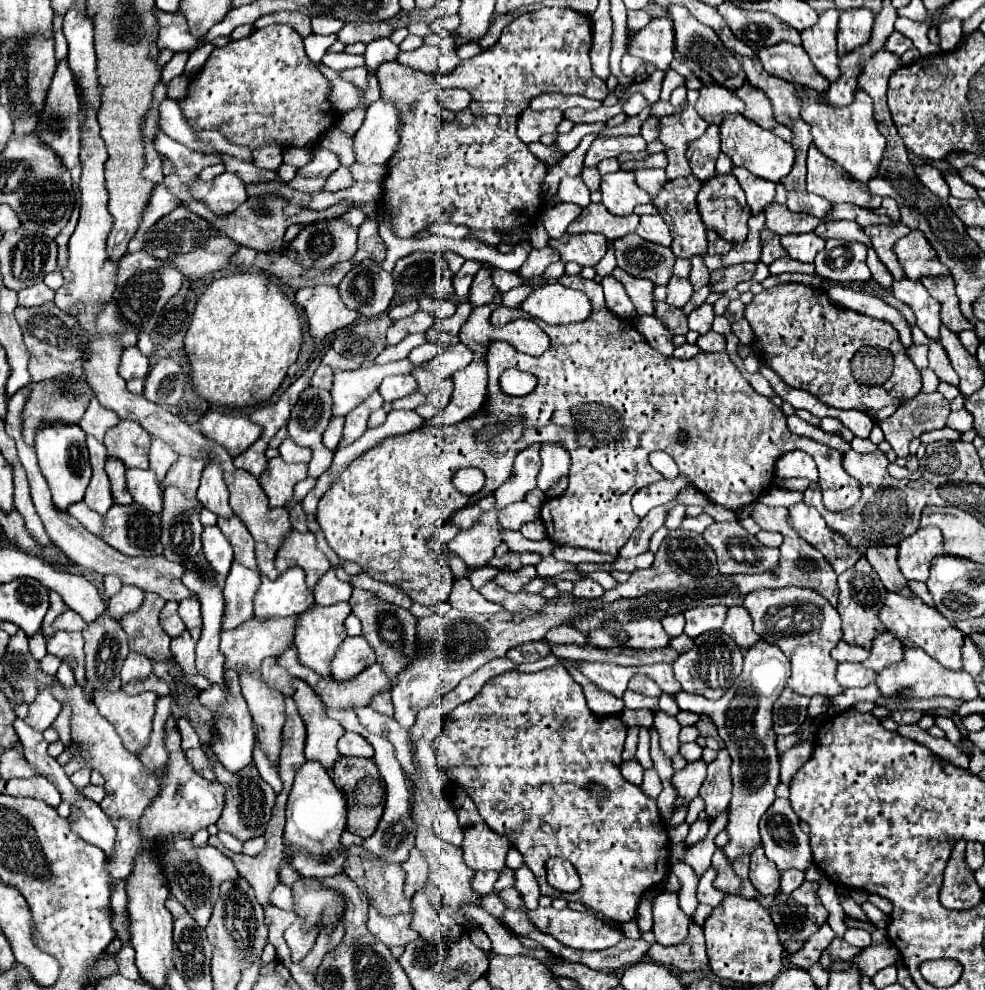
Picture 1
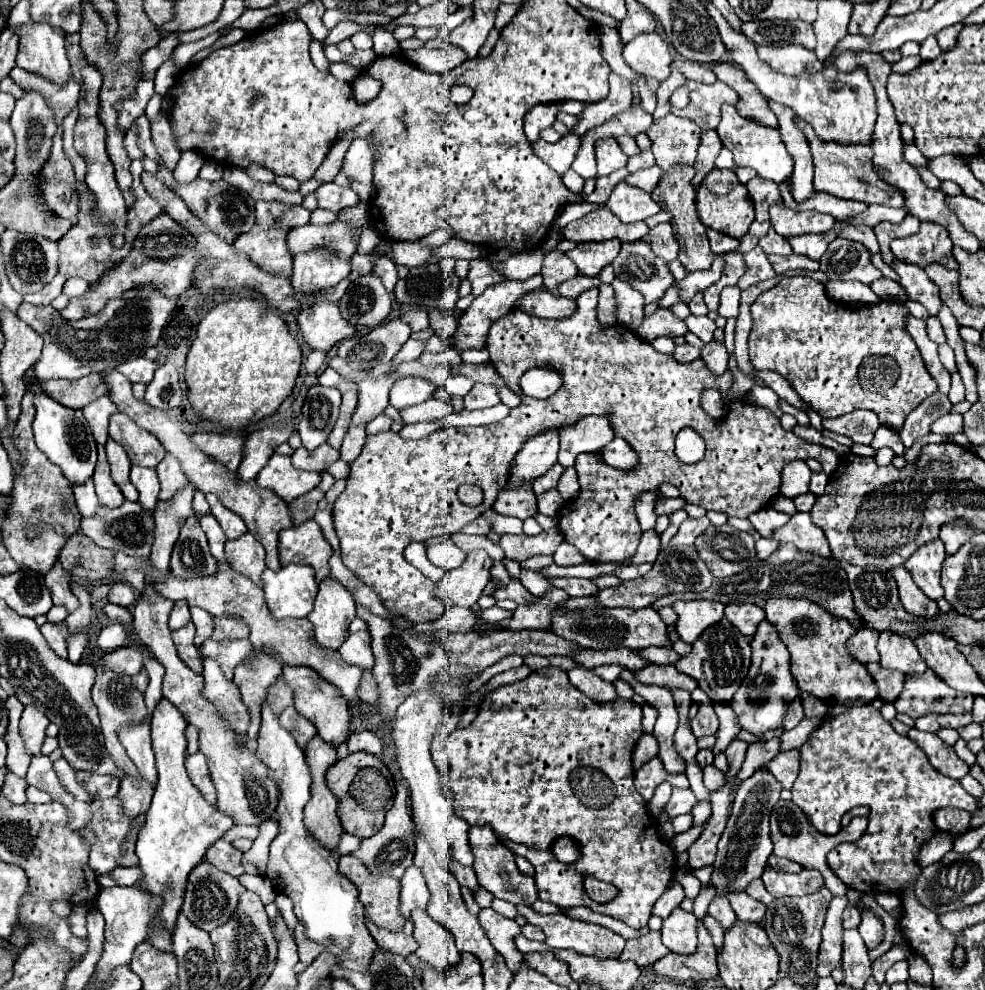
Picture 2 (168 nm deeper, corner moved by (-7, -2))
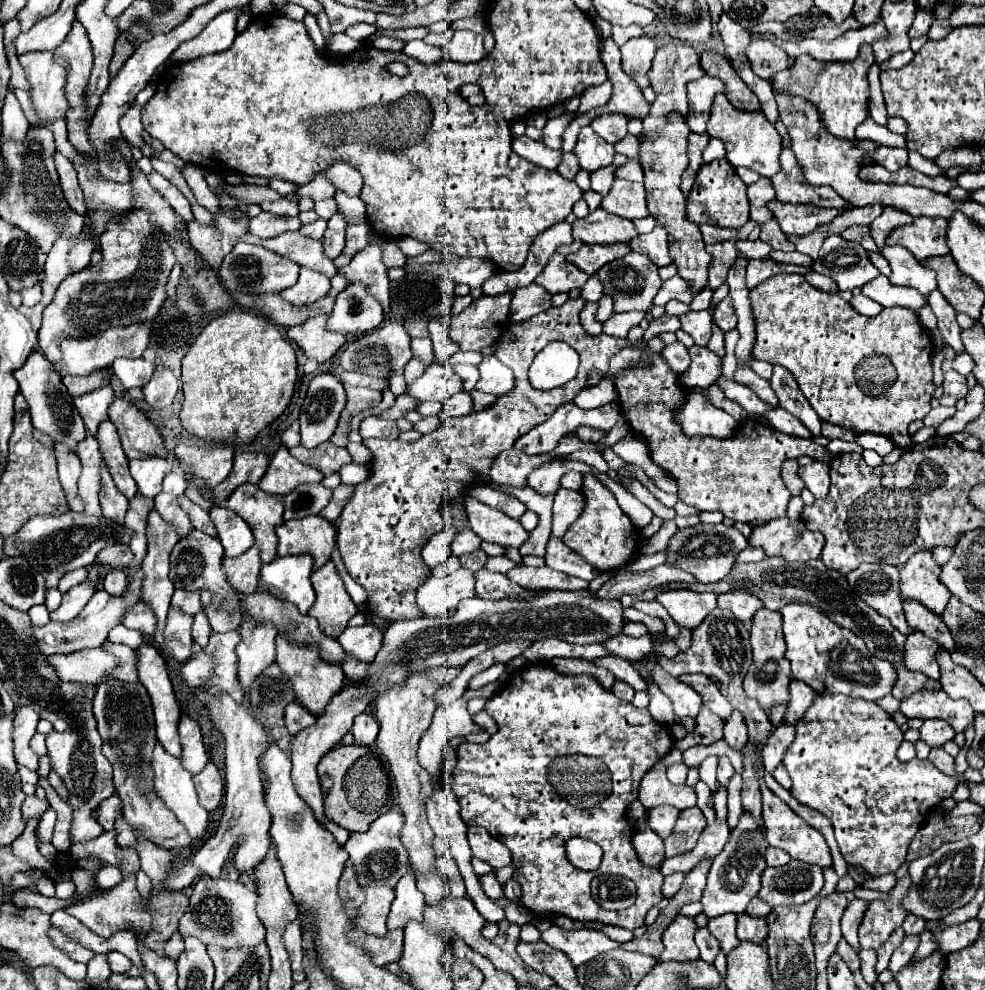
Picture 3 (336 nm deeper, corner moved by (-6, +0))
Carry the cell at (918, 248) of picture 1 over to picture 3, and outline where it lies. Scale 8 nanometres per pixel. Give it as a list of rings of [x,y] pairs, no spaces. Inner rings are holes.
[[[913,218],[911,224],[897,228],[889,238],[887,246],[899,244],[907,248],[919,262],[949,254],[945,244],[947,220],[943,218]]]

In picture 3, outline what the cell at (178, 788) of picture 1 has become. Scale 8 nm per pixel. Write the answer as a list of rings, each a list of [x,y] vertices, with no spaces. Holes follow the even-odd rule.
[[[143,644],[137,650],[137,664],[139,664],[139,680],[147,688],[149,696],[151,696],[151,702],[153,702],[157,740],[161,742],[161,746],[165,748],[167,754],[171,754],[175,758],[181,758],[181,742],[179,742],[179,734],[177,734],[177,724],[179,724],[179,718],[181,718],[181,708],[179,708],[179,702],[175,700],[173,684],[171,684],[169,672],[167,672],[167,662],[163,660],[163,656],[159,656],[159,650],[155,646]]]

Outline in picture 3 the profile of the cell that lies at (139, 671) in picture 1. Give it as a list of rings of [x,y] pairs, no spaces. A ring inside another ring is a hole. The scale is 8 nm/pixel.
[[[85,648],[65,656],[55,654],[51,656],[51,664],[55,664],[61,680],[97,686],[105,674],[119,666],[119,660],[103,648]]]

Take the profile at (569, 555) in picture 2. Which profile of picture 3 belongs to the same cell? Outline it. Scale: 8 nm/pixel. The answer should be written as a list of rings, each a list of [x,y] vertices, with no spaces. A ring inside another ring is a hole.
[[[559,490],[553,502],[553,536],[563,538],[569,524],[573,524],[583,512],[583,494],[575,490]]]

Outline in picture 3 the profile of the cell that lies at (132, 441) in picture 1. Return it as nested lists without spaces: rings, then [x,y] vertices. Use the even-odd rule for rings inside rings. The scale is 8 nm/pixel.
[[[115,398],[115,402],[109,408],[109,420],[115,424],[123,444],[123,452],[129,460],[145,456],[167,456],[163,438],[159,436],[157,428],[131,402]]]

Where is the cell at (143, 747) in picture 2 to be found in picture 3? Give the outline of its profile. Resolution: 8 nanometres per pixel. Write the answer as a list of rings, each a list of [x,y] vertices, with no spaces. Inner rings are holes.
[[[155,746],[155,750],[153,750],[151,768],[153,768],[153,784],[155,784],[157,796],[159,796],[159,798],[165,802],[165,806],[177,816],[177,820],[187,828],[189,836],[193,836],[193,838],[201,836],[201,834],[205,832],[205,828],[207,828],[209,814],[207,814],[207,810],[199,804],[199,798],[197,798],[197,792],[195,792],[195,786],[193,786],[193,780],[191,780],[191,772],[183,768],[183,764],[181,764],[179,758],[167,756],[161,746]]]

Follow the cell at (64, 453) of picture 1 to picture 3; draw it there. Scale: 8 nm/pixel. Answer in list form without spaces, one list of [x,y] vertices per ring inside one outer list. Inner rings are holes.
[[[33,352],[27,358],[27,362],[19,370],[15,370],[13,376],[19,382],[19,390],[21,390],[21,394],[25,396],[25,400],[29,404],[33,426],[39,432],[51,436],[53,444],[65,444],[71,452],[75,452],[77,450],[77,444],[87,436],[85,424],[81,420],[79,410],[73,404],[73,398],[67,394],[67,388],[63,386],[61,376],[53,372],[49,360],[43,354]]]

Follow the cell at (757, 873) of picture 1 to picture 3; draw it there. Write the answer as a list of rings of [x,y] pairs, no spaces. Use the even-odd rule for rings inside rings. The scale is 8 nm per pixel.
[[[791,860],[781,868],[765,868],[759,898],[771,908],[777,904],[805,904],[819,894],[823,870],[813,864]]]

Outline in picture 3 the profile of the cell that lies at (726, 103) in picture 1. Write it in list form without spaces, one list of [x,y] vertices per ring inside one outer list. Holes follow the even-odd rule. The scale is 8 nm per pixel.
[[[703,76],[699,80],[687,82],[687,100],[689,100],[689,128],[693,132],[703,132],[711,114],[711,104],[717,94],[723,94],[725,84],[719,78]]]

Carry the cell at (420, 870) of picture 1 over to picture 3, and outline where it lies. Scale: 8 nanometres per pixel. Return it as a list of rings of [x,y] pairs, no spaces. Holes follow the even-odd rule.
[[[405,874],[395,886],[395,900],[391,904],[387,920],[389,930],[405,926],[407,920],[423,920],[423,908],[425,908],[425,896],[421,890],[417,890],[415,876]]]

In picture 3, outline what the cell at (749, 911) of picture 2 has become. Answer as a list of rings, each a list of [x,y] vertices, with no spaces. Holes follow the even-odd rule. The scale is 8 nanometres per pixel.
[[[747,912],[737,916],[737,936],[739,940],[751,940],[755,944],[763,944],[767,938],[767,922],[765,918],[749,916]]]

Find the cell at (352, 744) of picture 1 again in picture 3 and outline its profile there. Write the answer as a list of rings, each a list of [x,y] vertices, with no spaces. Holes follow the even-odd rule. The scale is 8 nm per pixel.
[[[359,714],[351,728],[355,744],[359,746],[373,746],[379,734],[379,724],[371,714]]]

